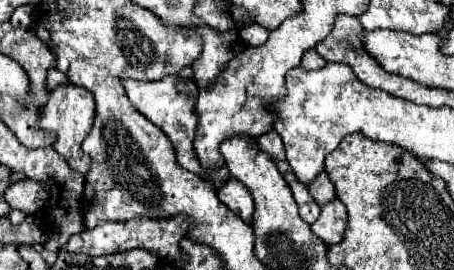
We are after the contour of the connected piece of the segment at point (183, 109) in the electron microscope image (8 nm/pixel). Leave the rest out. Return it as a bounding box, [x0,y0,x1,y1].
[122,76,200,174]

